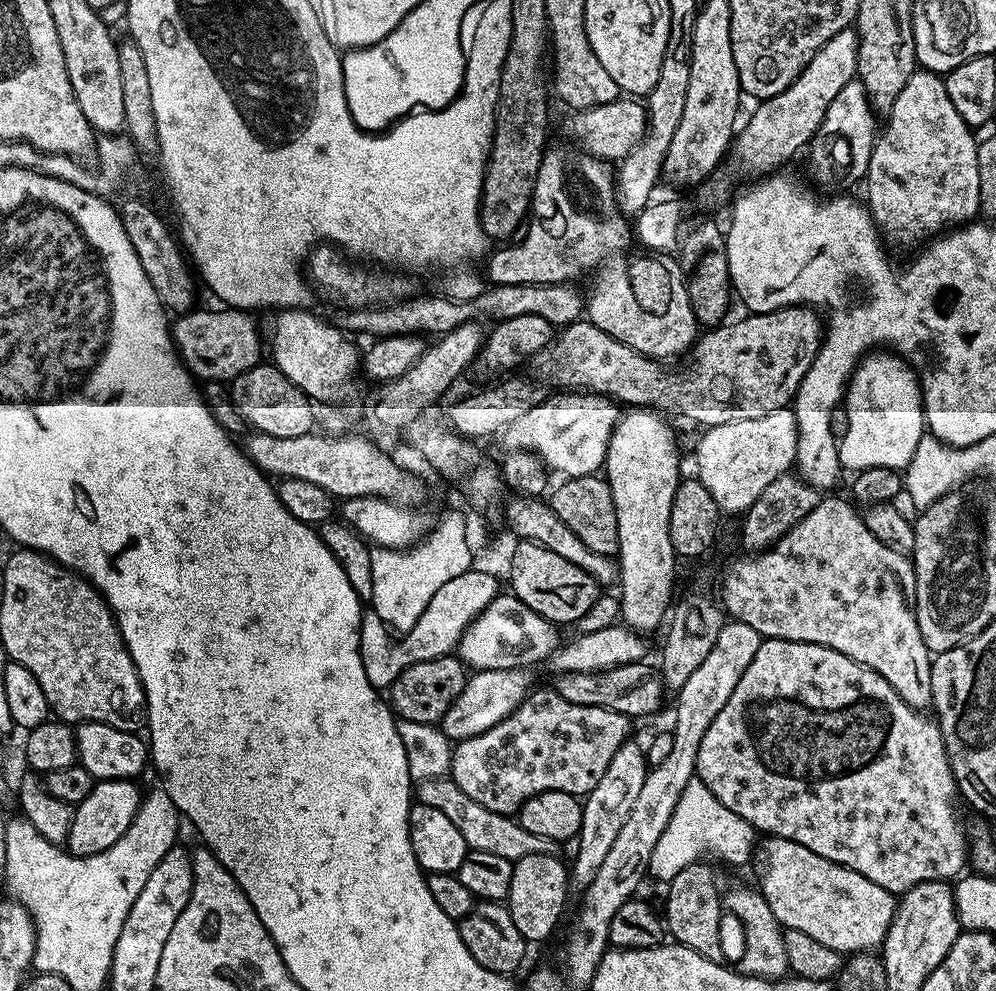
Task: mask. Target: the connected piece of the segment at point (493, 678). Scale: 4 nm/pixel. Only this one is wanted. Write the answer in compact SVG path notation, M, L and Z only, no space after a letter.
M518 668L473 671L464 683L462 694L458 694L455 702L448 707L438 727L449 740L459 742L490 730L490 726L498 726L498 722L509 716L528 695L530 685L526 673L527 671Z

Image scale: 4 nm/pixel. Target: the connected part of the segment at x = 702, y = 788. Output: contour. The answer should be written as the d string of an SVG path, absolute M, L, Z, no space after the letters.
M700 779L686 782L686 790L682 790L682 798L678 798L678 806L674 806L674 814L662 830L662 838L658 838L658 846L650 854L647 875L661 882L673 880L686 866L697 863L701 859L700 852L713 852L722 856L732 864L744 864L753 859L754 849L758 843L756 829L750 827L734 810L726 810L722 802L714 796Z

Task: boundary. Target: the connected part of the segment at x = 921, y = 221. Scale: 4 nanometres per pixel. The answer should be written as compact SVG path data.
M917 70L910 78L910 82L906 82L906 86L902 86L902 94L898 94L898 98L894 98L894 106L886 113L888 125L883 125L882 131L876 137L876 148L870 154L870 166L866 177L866 185L868 184L868 200L866 199L866 207L872 216L872 221L877 229L882 233L883 239L889 245L892 244L916 244L919 240L923 242L931 241L933 238L949 231L955 230L969 222L977 219L980 212L980 187L978 186L978 150L976 149L977 137L972 137L973 129L968 126L958 114L958 110L954 108L954 103L950 102L950 97L946 92L944 85L945 77L935 72L927 70Z

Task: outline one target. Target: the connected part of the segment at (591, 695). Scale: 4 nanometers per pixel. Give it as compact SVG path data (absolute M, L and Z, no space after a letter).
M648 662L623 664L601 672L566 672L555 677L555 691L566 702L578 702L578 706L602 706L629 718L652 716L664 704L664 677Z

